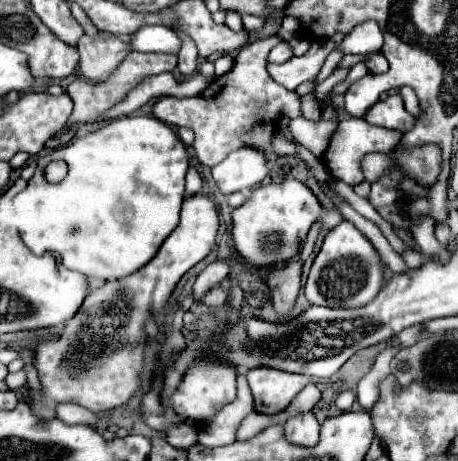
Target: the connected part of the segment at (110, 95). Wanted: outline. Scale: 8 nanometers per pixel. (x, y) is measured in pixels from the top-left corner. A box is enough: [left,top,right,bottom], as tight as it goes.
[66,53,176,127]

